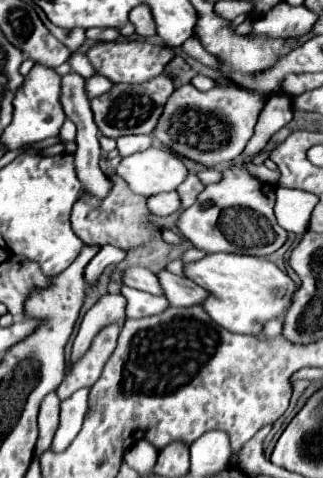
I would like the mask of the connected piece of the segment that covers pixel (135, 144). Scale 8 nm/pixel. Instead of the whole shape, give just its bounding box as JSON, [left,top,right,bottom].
[117,135,153,157]

